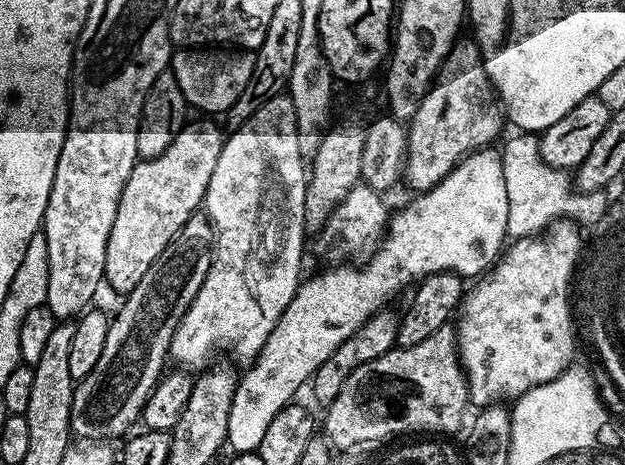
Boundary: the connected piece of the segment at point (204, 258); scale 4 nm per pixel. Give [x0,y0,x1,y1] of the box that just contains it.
[70,213,215,442]

